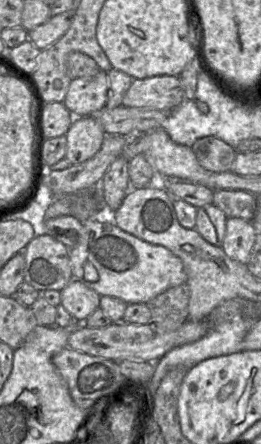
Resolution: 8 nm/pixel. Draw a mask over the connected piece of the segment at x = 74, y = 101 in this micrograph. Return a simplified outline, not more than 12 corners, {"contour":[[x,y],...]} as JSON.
{"contour":[[107,72],[72,79],[63,104],[74,117],[106,106]]}

